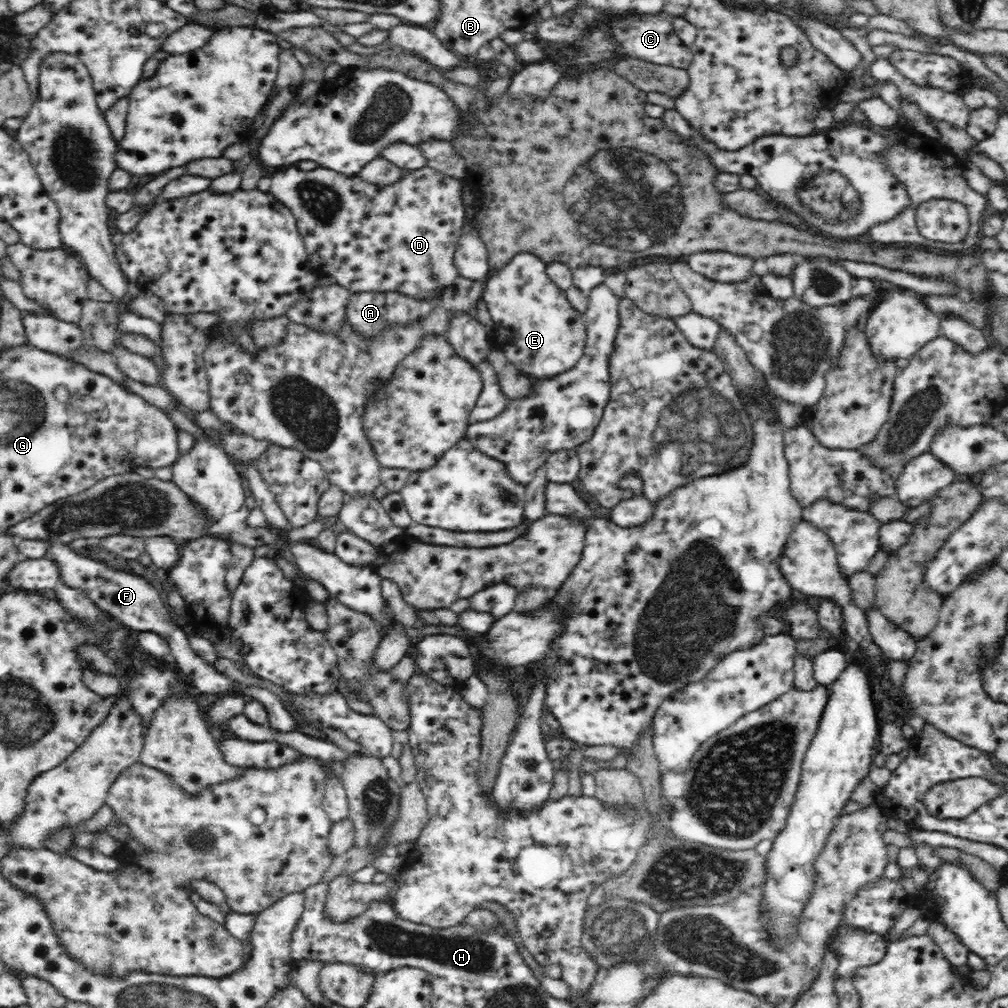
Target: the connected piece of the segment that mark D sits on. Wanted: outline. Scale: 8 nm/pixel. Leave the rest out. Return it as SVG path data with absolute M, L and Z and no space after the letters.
M428 165L419 169L406 172L400 179L390 184L368 183L362 179L359 174L348 177L344 173L336 172L334 169L322 168L316 166L314 169L304 171L297 167L288 168L284 172L278 172L270 178L269 193L273 195L276 201L284 204L296 218L297 227L303 236L303 241L308 253L308 260L312 268L318 272L325 272L327 276L336 279L336 284L347 288L351 292L399 292L412 299L426 300L435 303L436 296L439 293L446 293L452 282L459 275L455 265L456 246L459 244L460 234L462 234L462 225L465 221L466 210L461 199L461 190L466 183L465 179L452 178Z

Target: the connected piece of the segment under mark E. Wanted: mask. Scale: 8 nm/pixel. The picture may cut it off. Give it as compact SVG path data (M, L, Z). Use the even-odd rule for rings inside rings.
M520 252L513 256L512 262L500 271L493 271L486 280L485 292L482 300L488 306L494 326L498 326L502 332L494 342L496 348L506 353L506 358L518 370L526 375L536 376L538 379L551 378L570 370L585 354L585 342L587 330L584 317L578 312L567 299L565 291L560 290L549 278L545 271L546 264L535 254Z

